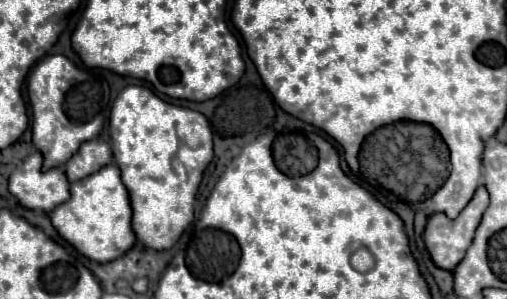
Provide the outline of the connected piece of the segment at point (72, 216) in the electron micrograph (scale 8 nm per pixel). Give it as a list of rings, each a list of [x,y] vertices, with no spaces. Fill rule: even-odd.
[[[109,164],[89,178],[73,182],[71,198],[51,212],[51,222],[57,232],[83,256],[97,262],[111,262],[125,254],[137,242],[131,228],[131,216],[131,200],[125,184],[121,182],[121,172],[115,164]]]

